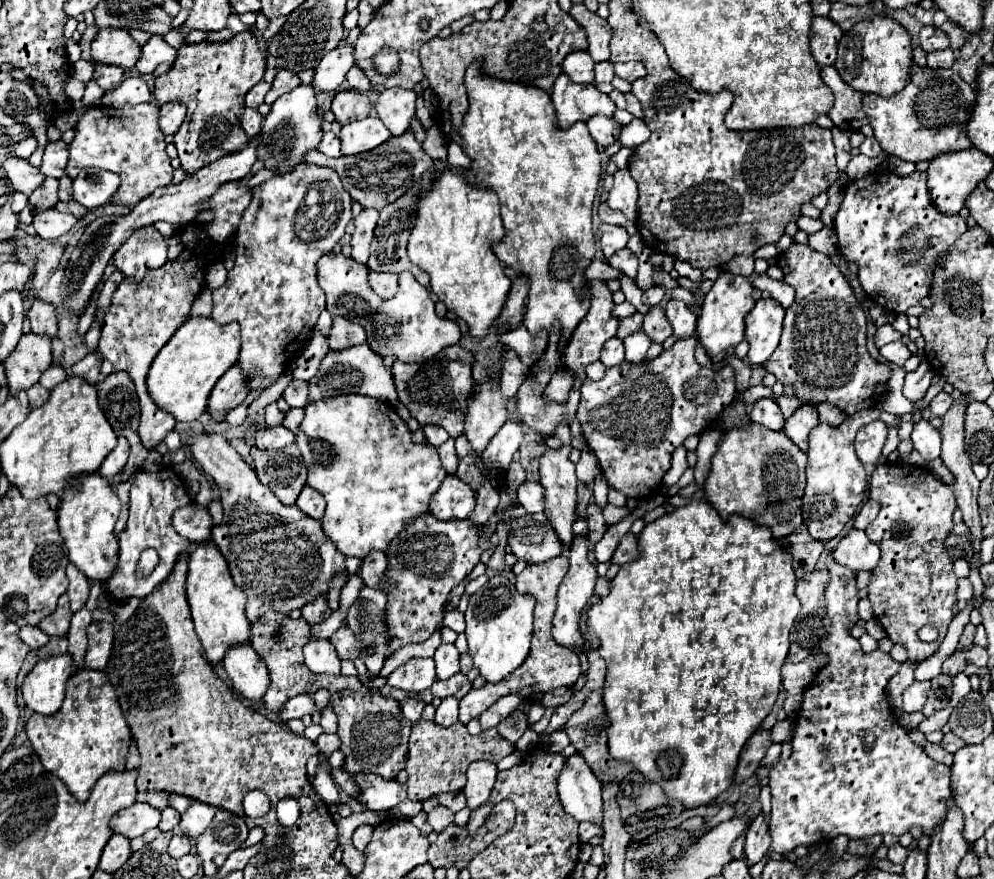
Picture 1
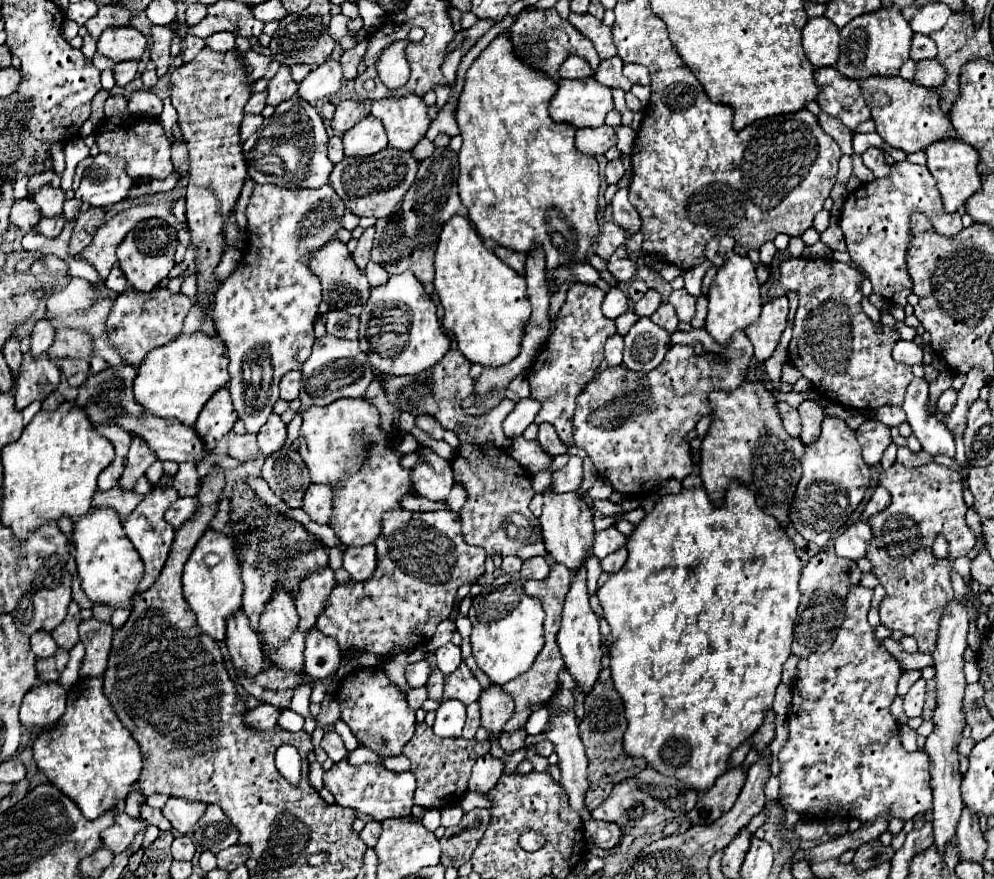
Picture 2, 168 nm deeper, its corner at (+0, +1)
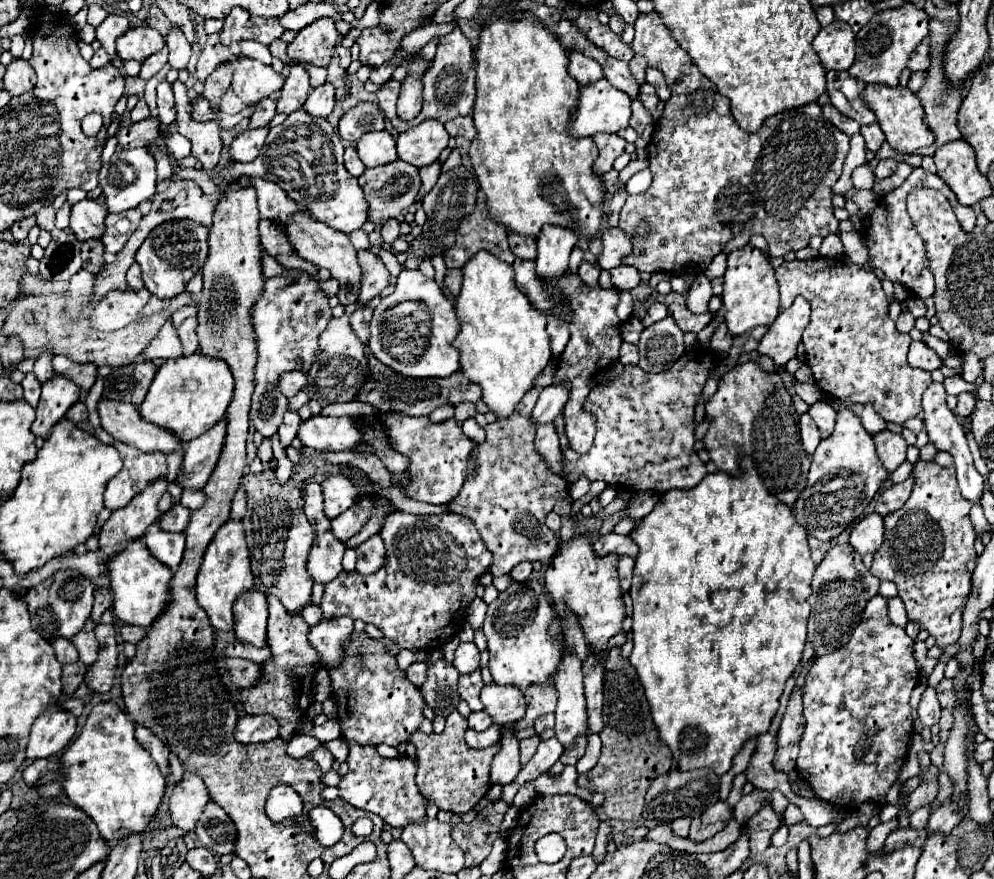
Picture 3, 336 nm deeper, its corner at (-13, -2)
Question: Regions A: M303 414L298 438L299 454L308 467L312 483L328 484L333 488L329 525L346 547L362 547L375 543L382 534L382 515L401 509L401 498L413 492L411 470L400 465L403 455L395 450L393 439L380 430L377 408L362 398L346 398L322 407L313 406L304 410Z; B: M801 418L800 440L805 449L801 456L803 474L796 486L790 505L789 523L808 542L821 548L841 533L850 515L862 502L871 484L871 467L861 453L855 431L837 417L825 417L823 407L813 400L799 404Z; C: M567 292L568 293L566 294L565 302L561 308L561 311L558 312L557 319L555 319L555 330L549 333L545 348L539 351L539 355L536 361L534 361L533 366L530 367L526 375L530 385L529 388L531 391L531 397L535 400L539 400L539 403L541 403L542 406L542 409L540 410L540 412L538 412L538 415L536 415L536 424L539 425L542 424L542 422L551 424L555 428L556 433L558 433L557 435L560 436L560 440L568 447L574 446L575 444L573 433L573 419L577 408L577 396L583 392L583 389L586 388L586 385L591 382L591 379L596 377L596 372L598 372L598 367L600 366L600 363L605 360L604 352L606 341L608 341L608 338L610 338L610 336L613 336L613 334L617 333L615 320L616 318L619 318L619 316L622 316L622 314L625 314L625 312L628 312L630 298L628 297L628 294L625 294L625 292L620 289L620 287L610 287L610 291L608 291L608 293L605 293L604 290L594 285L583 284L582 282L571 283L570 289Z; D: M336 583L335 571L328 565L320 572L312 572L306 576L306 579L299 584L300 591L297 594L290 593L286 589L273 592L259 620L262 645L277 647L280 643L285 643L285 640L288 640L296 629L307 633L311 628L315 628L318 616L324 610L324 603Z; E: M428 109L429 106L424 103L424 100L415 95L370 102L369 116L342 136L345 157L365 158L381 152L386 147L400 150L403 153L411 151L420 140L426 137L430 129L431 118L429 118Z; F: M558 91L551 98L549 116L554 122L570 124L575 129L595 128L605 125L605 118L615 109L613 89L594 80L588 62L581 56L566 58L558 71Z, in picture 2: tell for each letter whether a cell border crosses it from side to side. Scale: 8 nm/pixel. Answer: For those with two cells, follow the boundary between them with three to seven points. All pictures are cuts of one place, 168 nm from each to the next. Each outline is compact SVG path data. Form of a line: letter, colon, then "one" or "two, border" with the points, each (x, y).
A: one
B: two, border (824, 416), (821, 421), (819, 435), (805, 445)
C: two, border (606, 293), (601, 301), (600, 308), (608, 318), (614, 321)
D: two, border (296, 594), (294, 606), (298, 615), (297, 629)
E: two, border (369, 115), (375, 117), (383, 127), (387, 146)
F: two, border (592, 77), (575, 79), (559, 79)

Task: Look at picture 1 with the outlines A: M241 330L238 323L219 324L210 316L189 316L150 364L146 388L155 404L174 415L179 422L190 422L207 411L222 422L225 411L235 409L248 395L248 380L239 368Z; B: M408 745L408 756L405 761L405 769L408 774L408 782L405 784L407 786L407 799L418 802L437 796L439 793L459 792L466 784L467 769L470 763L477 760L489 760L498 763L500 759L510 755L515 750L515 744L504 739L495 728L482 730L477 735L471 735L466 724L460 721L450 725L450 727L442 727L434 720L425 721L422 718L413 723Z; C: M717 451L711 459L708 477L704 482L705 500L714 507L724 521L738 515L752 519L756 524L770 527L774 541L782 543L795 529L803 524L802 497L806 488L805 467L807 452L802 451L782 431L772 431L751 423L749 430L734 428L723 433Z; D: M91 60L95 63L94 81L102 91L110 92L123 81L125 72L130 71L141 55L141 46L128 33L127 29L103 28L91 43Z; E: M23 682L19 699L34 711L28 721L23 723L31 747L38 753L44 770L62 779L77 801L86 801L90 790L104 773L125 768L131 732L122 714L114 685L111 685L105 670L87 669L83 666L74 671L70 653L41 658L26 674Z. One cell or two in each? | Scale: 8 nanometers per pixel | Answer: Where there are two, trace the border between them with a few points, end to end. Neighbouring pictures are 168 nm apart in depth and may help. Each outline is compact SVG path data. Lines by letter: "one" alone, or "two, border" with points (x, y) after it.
A: two, border (236, 363), (211, 389), (207, 398), (207, 410)
B: one
C: one
D: two, border (95, 64), (113, 64), (125, 71)
E: two, border (73, 670), (65, 684), (60, 707), (50, 715), (34, 712)

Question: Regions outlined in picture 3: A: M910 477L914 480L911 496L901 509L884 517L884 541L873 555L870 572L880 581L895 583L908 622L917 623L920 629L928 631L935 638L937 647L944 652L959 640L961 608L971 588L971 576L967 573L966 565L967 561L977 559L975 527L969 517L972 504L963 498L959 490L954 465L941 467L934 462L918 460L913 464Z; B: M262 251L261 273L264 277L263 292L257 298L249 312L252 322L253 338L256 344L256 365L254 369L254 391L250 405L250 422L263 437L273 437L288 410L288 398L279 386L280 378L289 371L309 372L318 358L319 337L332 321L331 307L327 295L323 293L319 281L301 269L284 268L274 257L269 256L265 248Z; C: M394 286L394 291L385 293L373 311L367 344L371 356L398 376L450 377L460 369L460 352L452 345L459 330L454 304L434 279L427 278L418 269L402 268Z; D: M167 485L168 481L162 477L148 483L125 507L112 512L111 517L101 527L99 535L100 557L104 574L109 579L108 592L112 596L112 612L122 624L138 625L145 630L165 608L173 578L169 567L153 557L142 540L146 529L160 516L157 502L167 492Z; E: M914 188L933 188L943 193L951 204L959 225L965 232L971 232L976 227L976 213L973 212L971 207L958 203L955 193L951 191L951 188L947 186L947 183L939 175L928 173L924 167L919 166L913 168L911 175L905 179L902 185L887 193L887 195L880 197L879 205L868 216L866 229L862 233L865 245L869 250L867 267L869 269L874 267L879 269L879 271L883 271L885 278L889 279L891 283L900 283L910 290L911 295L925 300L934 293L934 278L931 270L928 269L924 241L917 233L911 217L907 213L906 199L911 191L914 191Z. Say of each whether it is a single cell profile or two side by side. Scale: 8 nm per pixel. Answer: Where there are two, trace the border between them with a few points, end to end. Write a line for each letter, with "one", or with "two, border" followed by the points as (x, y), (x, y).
A: one
B: two, border (285, 268), (284, 274), (280, 276), (277, 274), (264, 279)
C: one
D: two, border (141, 538), (130, 539), (123, 547), (118, 551), (114, 551), (103, 561)
E: one

